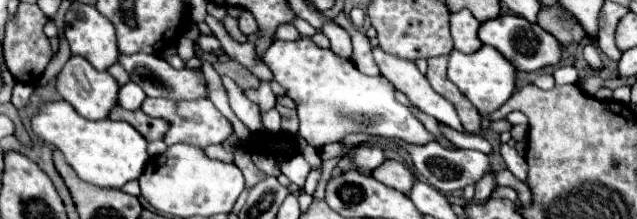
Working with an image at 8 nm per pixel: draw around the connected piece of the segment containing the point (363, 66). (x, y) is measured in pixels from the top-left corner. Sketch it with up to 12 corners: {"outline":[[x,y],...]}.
{"outline":[[344,22],[350,32],[350,60],[368,76],[378,74],[378,66],[370,54],[368,36],[352,24]]}

